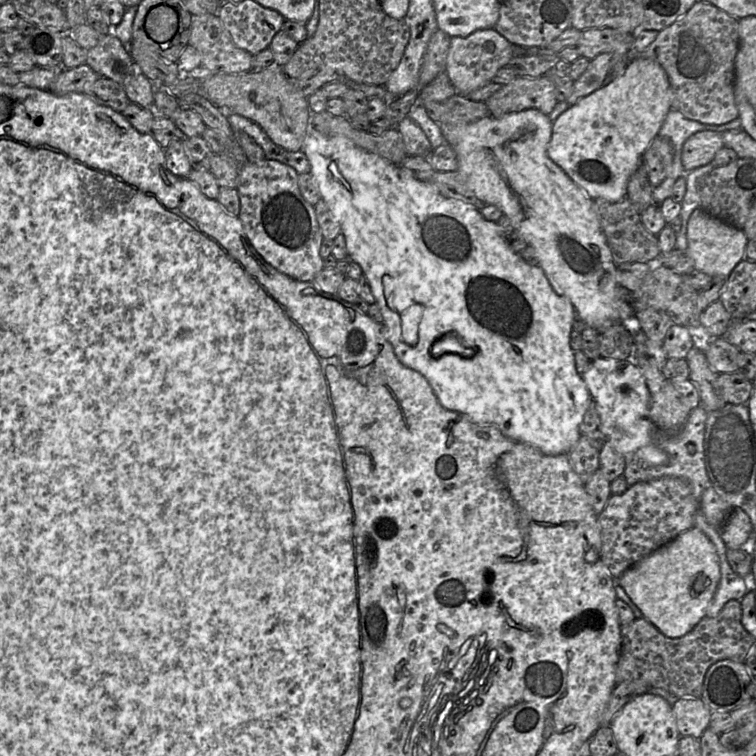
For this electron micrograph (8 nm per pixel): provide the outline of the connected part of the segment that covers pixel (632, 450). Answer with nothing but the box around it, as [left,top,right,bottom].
[582,357,669,465]

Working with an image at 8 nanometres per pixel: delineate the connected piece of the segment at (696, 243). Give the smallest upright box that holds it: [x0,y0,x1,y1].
[686,208,748,278]

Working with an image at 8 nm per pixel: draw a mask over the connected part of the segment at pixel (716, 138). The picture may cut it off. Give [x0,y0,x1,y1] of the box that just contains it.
[681,131,723,172]

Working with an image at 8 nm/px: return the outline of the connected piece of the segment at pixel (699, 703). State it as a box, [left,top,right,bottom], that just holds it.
[672,698,710,738]

